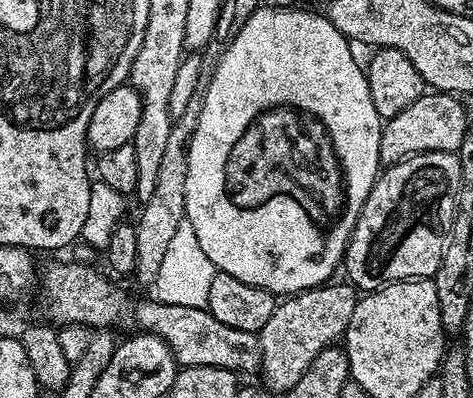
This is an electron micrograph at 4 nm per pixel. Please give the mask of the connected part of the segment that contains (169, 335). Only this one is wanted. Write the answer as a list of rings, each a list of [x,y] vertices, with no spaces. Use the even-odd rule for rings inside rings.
[[[149,301],[138,302],[134,306],[134,322],[138,325],[137,329],[163,338],[179,367],[224,368],[239,376],[257,375],[261,371],[262,353],[258,334],[244,332],[240,328],[228,328],[228,324],[216,320],[216,316],[212,316],[207,309],[184,308],[180,304]]]

